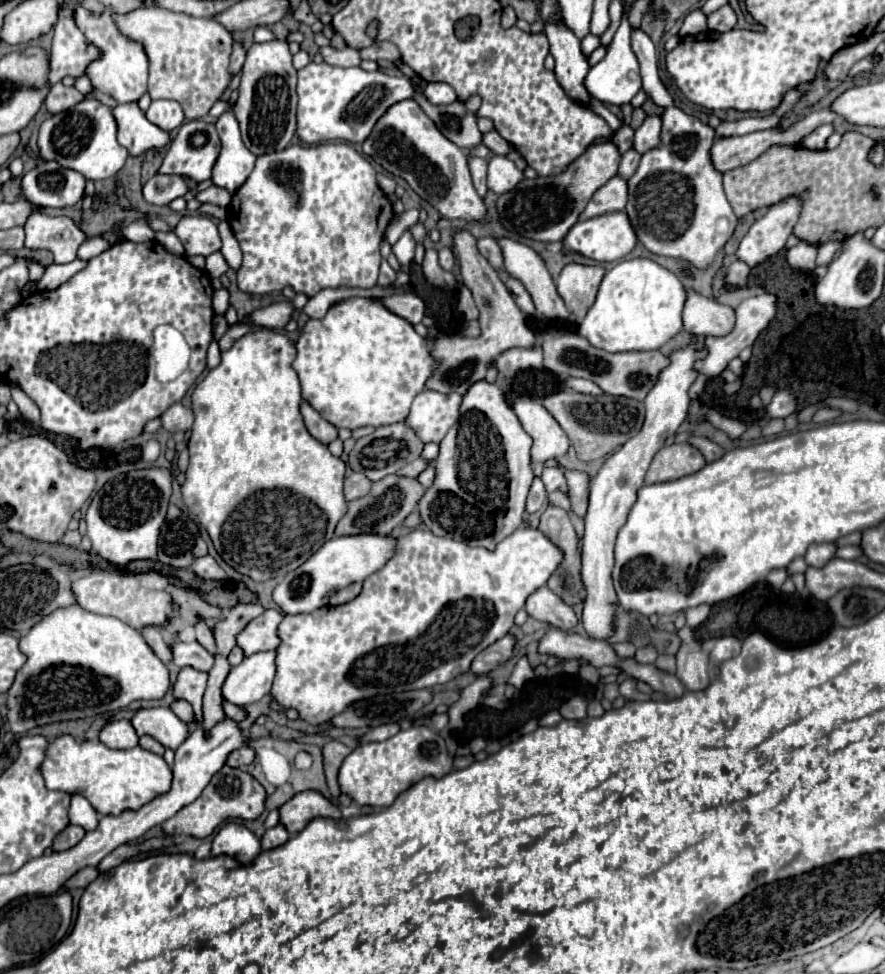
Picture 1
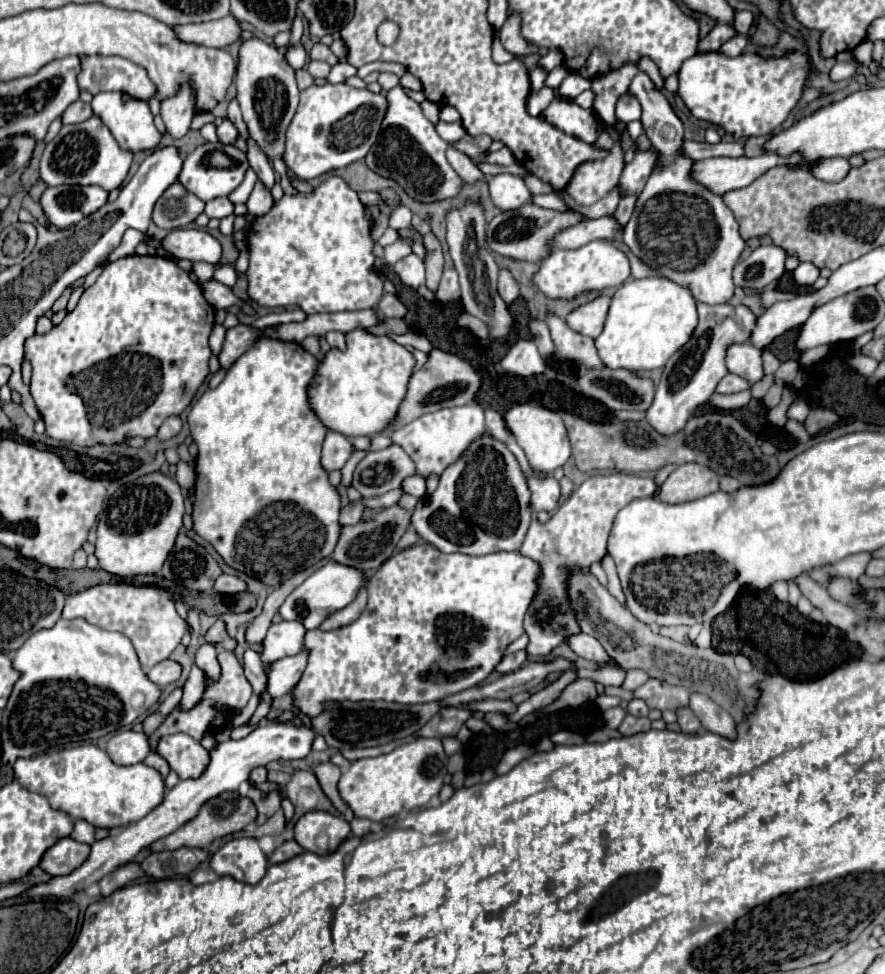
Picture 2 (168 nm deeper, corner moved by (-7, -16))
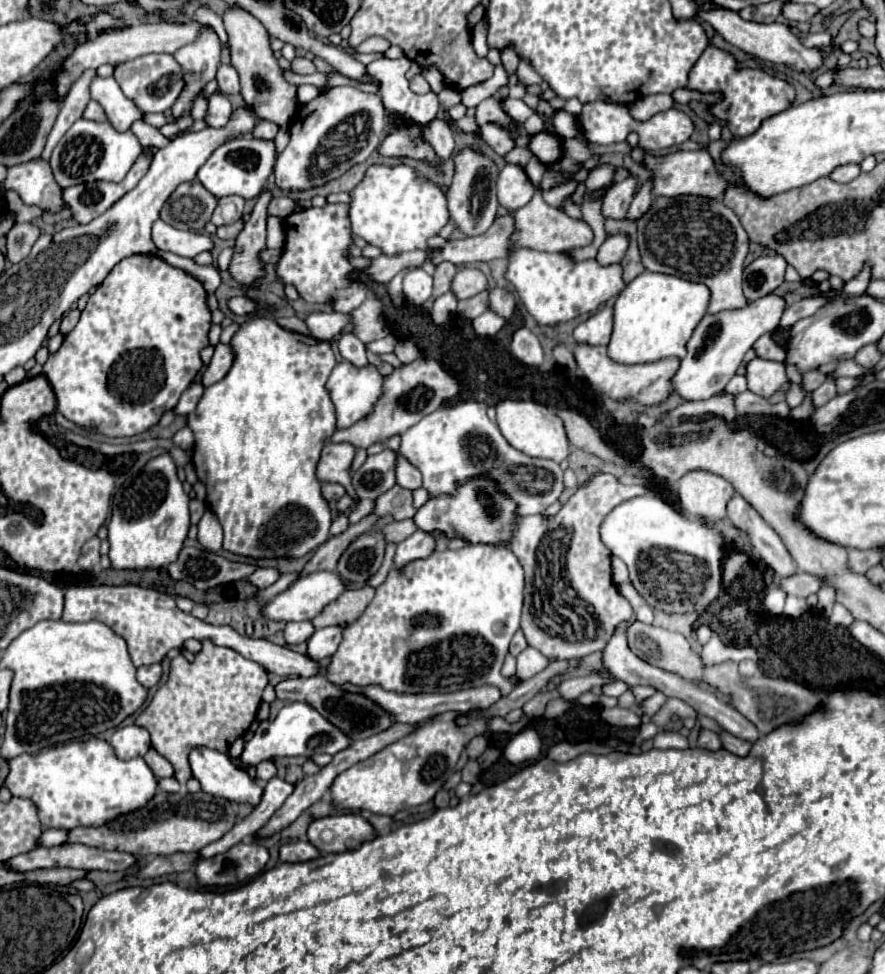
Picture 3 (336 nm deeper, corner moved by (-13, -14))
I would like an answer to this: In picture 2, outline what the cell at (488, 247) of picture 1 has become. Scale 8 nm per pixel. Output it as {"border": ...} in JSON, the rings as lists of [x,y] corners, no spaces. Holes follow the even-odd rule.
{"border":[[[507,270],[499,272],[499,286],[497,286],[497,290],[499,290],[499,296],[505,300],[507,306],[511,306],[517,300],[517,296],[519,296],[519,286],[517,286],[515,278]]]}

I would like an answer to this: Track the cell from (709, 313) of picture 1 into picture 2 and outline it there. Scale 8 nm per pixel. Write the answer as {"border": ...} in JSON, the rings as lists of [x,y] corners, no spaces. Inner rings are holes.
{"border":[[[751,342],[735,344],[727,350],[727,368],[729,368],[731,374],[741,376],[749,384],[759,382],[765,376],[761,350],[753,348]]]}

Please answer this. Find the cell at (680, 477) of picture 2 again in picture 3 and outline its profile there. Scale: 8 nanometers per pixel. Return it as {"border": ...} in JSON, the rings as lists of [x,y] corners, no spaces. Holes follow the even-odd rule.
{"border":[[[691,470],[677,484],[681,510],[689,516],[723,518],[727,498],[735,494],[735,488],[725,478],[707,470]]]}

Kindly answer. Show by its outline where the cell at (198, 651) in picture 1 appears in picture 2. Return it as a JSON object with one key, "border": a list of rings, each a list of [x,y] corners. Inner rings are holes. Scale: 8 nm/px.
{"border":[[[163,660],[161,664],[153,666],[147,672],[149,680],[153,680],[157,686],[167,686],[167,684],[179,680],[179,674],[181,674],[181,666],[177,662],[173,662],[173,660]]]}

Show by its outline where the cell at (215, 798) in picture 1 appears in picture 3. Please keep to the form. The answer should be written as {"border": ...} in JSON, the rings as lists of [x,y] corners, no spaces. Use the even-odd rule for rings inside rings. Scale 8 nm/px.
{"border":[[[159,790],[153,800],[131,814],[119,816],[107,826],[79,826],[69,832],[67,842],[79,842],[103,850],[121,850],[139,856],[157,856],[157,854],[175,854],[175,852],[197,852],[199,848],[219,840],[227,834],[237,820],[239,804],[229,802],[225,798],[217,798],[207,792],[195,794],[167,794]]]}

